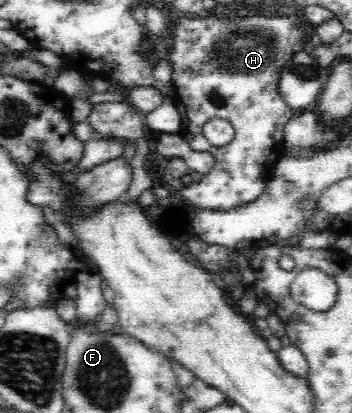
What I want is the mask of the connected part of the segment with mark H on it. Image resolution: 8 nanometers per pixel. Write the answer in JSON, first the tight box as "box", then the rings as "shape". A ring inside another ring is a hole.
{"box":[154,16,308,210],"shape":[[[214,16],[210,18],[182,18],[174,22],[174,46],[168,52],[166,44],[156,44],[158,50],[154,52],[156,58],[172,58],[172,101],[180,113],[180,135],[188,142],[194,152],[207,152],[212,156],[212,168],[205,173],[190,169],[183,158],[168,160],[164,170],[166,184],[172,191],[179,192],[194,207],[206,210],[233,210],[244,203],[253,202],[260,198],[264,186],[270,179],[276,162],[284,156],[285,124],[296,113],[291,109],[283,97],[278,93],[278,80],[281,71],[289,64],[295,54],[302,49],[308,49],[302,36],[296,28],[288,22],[288,18],[264,18],[254,16],[246,20],[236,20],[230,24],[220,24]],[[212,118],[227,120],[235,131],[235,138],[222,147],[214,147],[203,134],[204,124]],[[190,174],[194,182],[189,187],[180,185],[180,177]]]}

